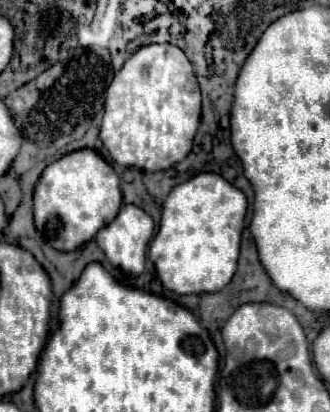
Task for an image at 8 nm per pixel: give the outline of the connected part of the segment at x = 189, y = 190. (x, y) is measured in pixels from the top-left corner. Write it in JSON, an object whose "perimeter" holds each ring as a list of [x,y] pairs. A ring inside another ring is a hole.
{"perimeter":[[[202,172],[178,184],[168,194],[162,208],[160,230],[148,250],[166,290],[176,294],[218,292],[232,280],[240,254],[246,206],[244,192],[214,172]]]}

